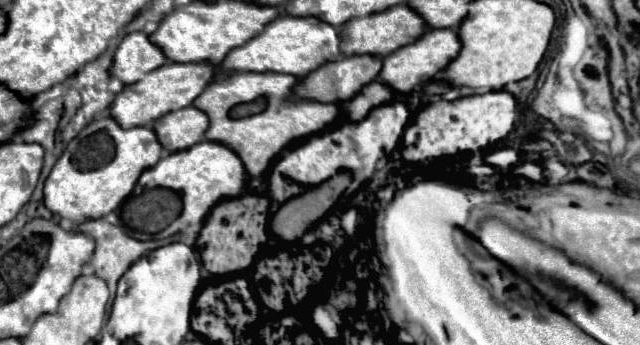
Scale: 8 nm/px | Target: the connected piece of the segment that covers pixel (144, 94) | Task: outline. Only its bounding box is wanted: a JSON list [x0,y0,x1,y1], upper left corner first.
[110,62,214,128]

